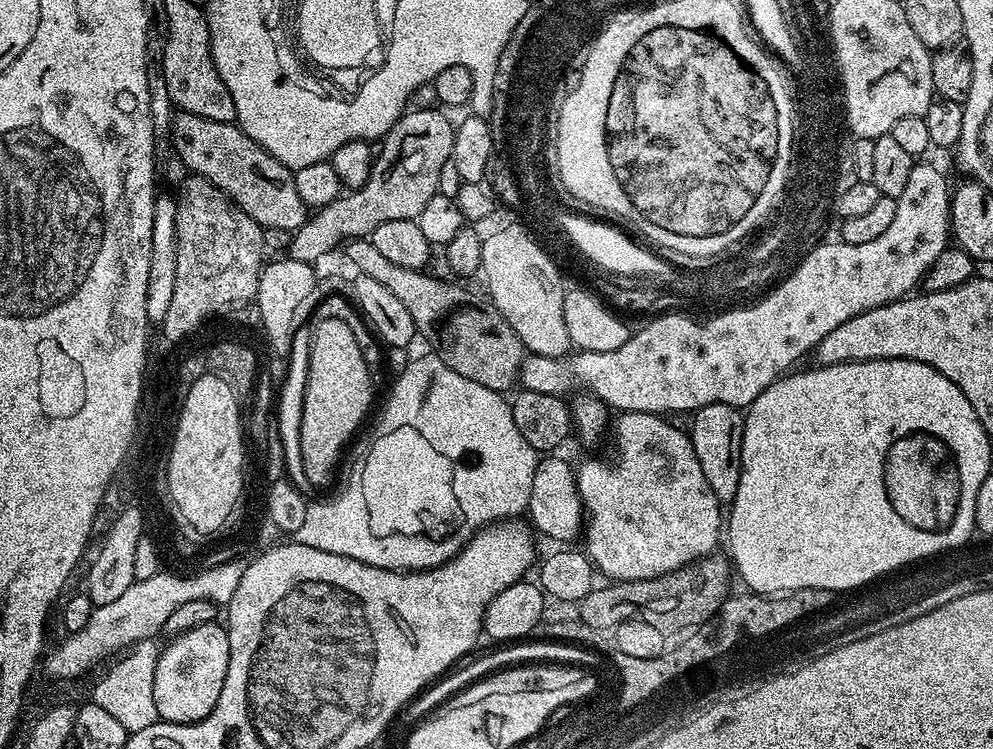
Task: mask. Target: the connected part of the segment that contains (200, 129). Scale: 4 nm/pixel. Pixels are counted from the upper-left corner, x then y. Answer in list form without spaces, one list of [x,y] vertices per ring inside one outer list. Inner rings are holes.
[[[177,111],[171,120],[171,132],[172,148],[176,151],[177,158],[189,168],[187,171],[193,176],[210,181],[218,190],[222,190],[241,210],[250,214],[250,218],[254,218],[254,222],[258,222],[261,228],[293,233],[308,221],[310,209],[298,196],[298,189],[294,186],[292,177],[293,169],[282,166],[278,158],[260,148],[258,142],[251,140],[235,123],[210,122],[206,118],[198,118],[198,114]]]

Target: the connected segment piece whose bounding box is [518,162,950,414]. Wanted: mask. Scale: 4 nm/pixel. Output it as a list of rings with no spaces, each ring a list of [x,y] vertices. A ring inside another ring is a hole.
[[[924,162],[913,163],[910,170],[910,182],[906,182],[906,190],[902,190],[902,194],[896,197],[896,209],[894,210],[894,222],[890,222],[890,230],[885,230],[878,238],[874,238],[874,242],[862,242],[861,244],[846,244],[843,242],[835,242],[836,244],[825,244],[820,242],[816,246],[815,255],[811,256],[807,262],[802,262],[800,272],[789,281],[784,288],[776,292],[768,303],[758,306],[750,306],[749,308],[734,308],[731,310],[721,311],[713,320],[708,320],[705,324],[699,324],[696,320],[691,320],[688,316],[660,316],[657,320],[649,322],[645,328],[640,328],[631,333],[626,342],[622,342],[622,346],[618,346],[618,350],[602,350],[601,352],[582,352],[573,351],[567,356],[533,356],[525,355],[522,366],[520,367],[519,387],[526,392],[537,392],[538,394],[554,394],[561,398],[567,397],[567,392],[575,393],[577,390],[583,390],[585,393],[596,396],[608,405],[609,409],[619,410],[620,412],[654,412],[657,414],[672,414],[668,412],[685,412],[691,414],[697,412],[702,406],[710,406],[711,404],[729,404],[735,408],[744,410],[749,404],[754,402],[754,398],[758,398],[758,394],[762,394],[762,390],[766,390],[766,386],[770,386],[779,380],[793,367],[791,366],[795,360],[800,360],[804,355],[811,353],[815,349],[818,342],[822,342],[822,338],[826,338],[826,334],[830,334],[830,330],[835,330],[838,326],[842,326],[842,322],[846,322],[850,318],[854,318],[858,314],[862,314],[871,308],[877,308],[883,304],[889,304],[895,300],[902,300],[905,296],[915,293],[918,285],[923,281],[924,275],[929,268],[934,266],[934,262],[938,258],[938,254],[942,254],[944,249],[950,244],[950,187],[948,188],[948,180],[935,168],[932,164],[920,164]]]

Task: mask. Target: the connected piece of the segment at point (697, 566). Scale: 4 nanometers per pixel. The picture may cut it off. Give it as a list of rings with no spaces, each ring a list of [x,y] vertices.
[[[705,556],[693,564],[654,579],[615,581],[605,583],[604,587],[597,586],[584,600],[579,601],[578,618],[585,625],[589,622],[608,622],[612,630],[637,618],[652,632],[675,631],[686,624],[711,618],[730,594],[728,586],[732,579],[732,566],[727,557],[721,556]]]

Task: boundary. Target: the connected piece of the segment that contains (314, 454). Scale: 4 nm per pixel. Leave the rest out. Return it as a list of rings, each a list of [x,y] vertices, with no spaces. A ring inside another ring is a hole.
[[[338,318],[317,319],[316,329],[310,332],[308,349],[308,381],[304,387],[304,405],[300,423],[300,445],[302,446],[302,470],[306,470],[309,485],[328,484],[336,476],[336,467],[340,464],[340,455],[348,444],[348,439],[360,428],[368,407],[372,404],[372,376],[368,363],[364,361],[358,338]]]

